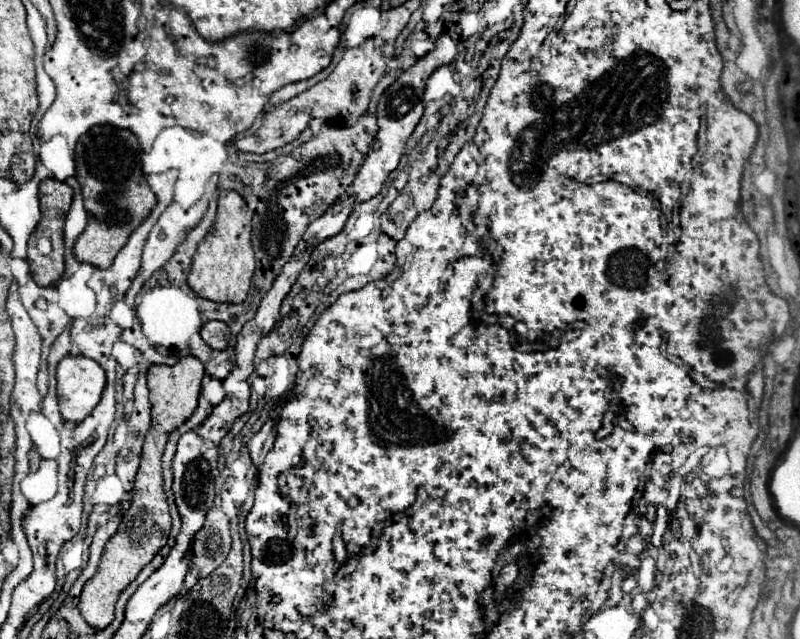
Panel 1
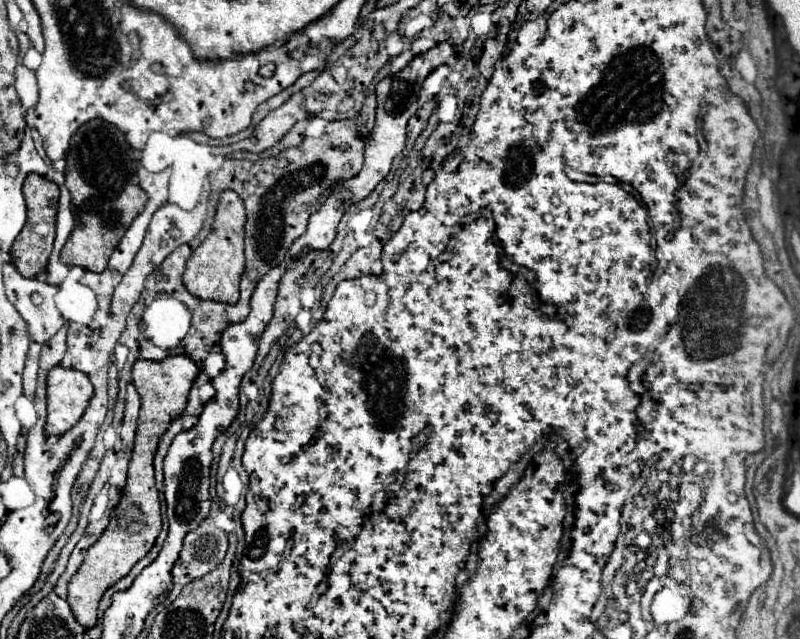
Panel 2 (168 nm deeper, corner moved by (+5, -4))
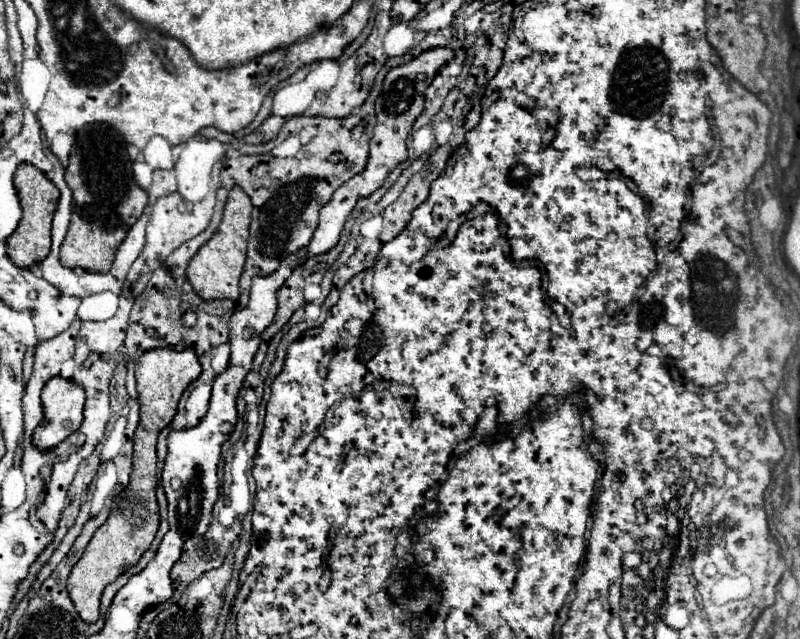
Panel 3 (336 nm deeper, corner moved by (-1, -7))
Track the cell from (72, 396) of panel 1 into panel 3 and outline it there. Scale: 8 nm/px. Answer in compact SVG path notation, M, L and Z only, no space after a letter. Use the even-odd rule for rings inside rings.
M54 376L42 390L44 420L34 430L34 444L40 450L48 450L76 432L84 420L86 392L80 384Z

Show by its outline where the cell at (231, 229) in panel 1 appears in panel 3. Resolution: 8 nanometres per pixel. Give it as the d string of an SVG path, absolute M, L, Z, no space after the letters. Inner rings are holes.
M238 186L230 190L226 208L224 208L224 218L216 230L216 234L198 250L198 254L192 258L188 264L188 282L192 284L194 292L202 300L238 300L240 290L238 290L238 280L244 268L246 260L246 244L248 244L248 228L250 228L250 212L252 212L252 202L246 196L246 192Z

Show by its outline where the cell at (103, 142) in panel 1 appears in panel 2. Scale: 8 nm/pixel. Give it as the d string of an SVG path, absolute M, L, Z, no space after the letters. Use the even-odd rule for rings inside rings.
M102 119L84 123L72 137L66 155L66 187L72 195L72 207L78 223L60 251L60 261L64 265L78 265L82 269L102 273L130 223L142 213L146 193L134 183L128 151L130 147L118 127Z

